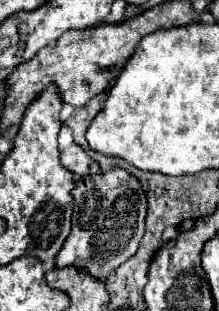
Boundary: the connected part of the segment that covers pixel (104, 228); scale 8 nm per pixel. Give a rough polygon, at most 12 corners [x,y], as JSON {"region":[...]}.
{"region":[[75,143],[71,233],[55,267],[105,283],[145,233],[145,189]]}

